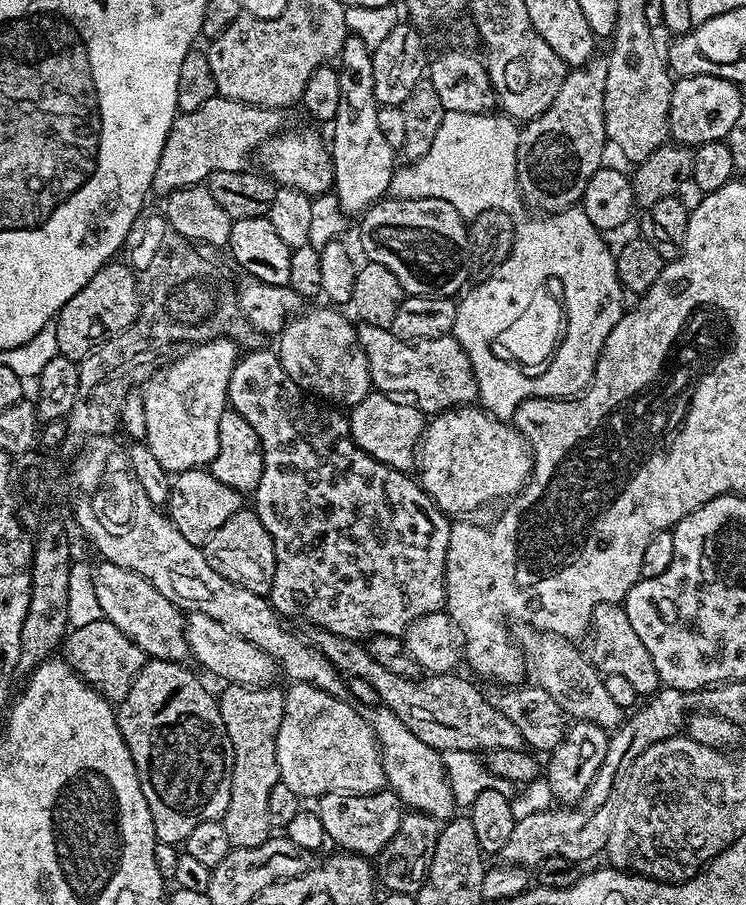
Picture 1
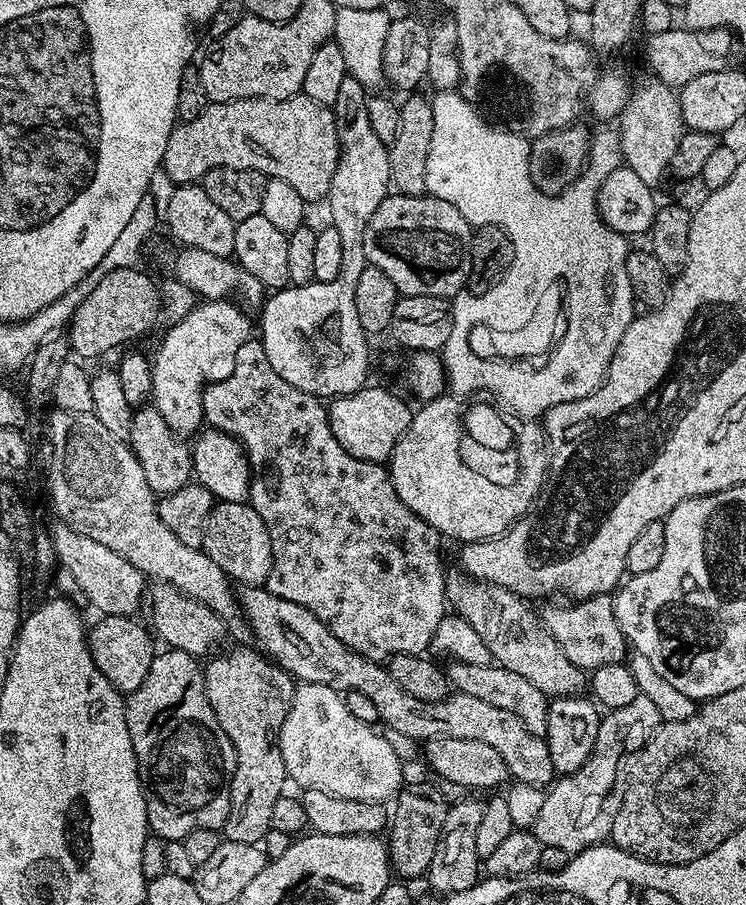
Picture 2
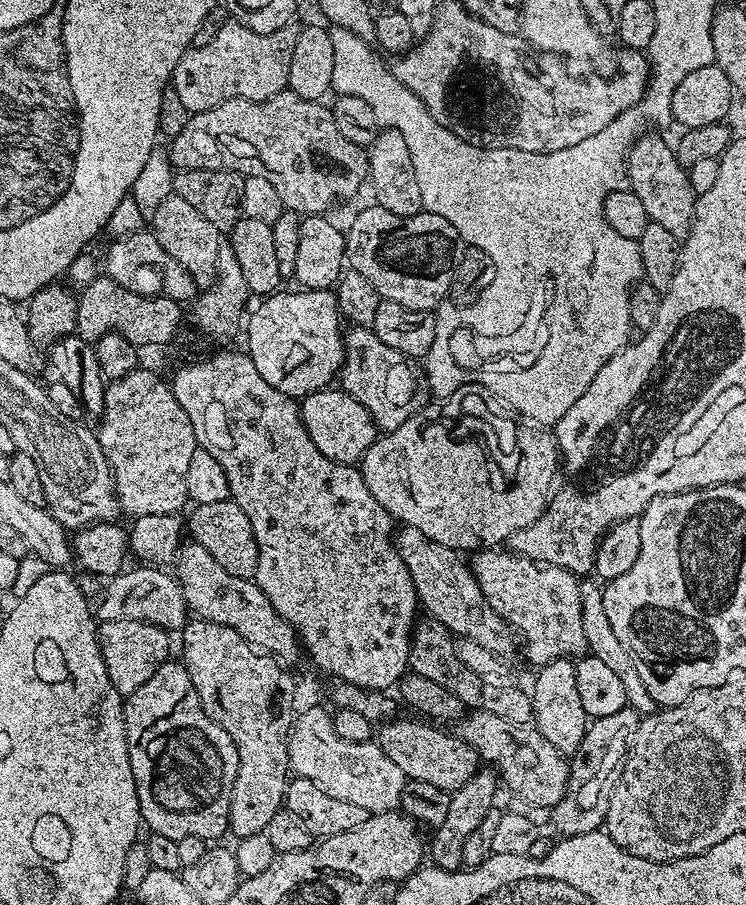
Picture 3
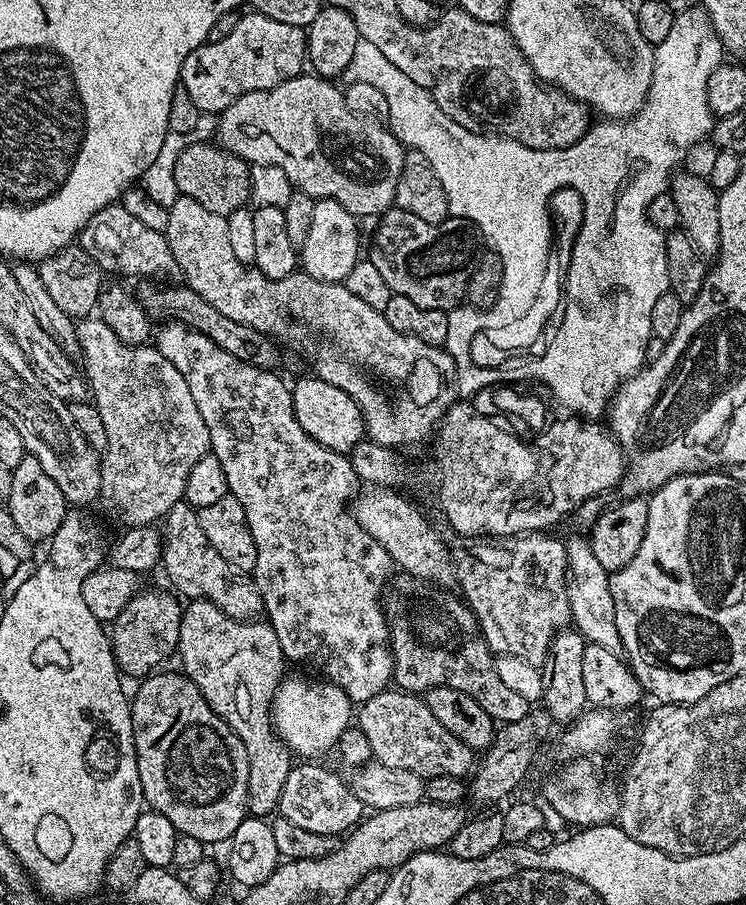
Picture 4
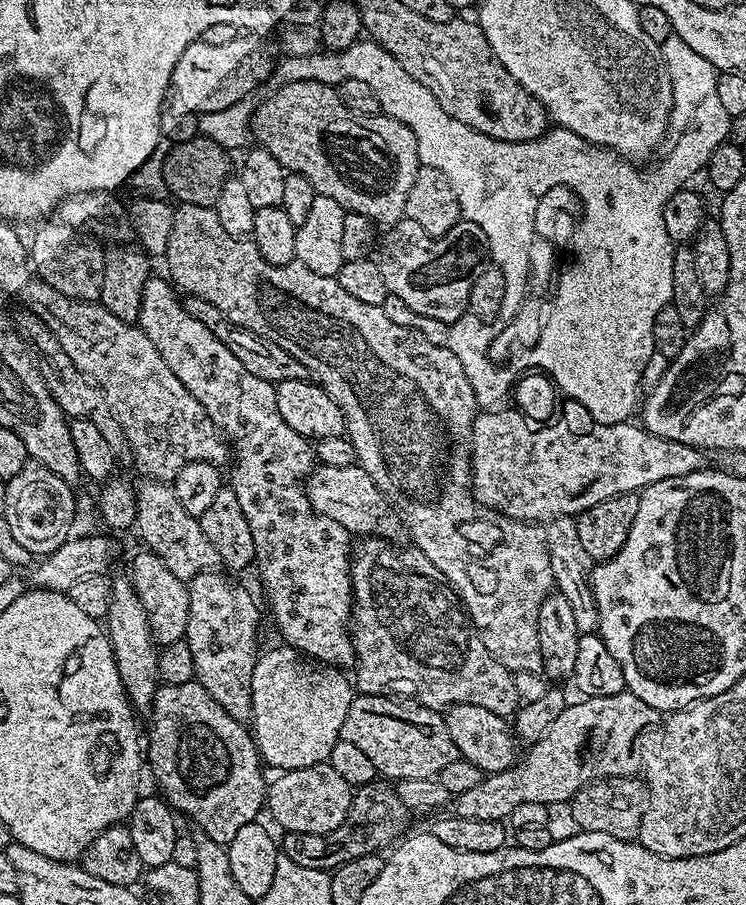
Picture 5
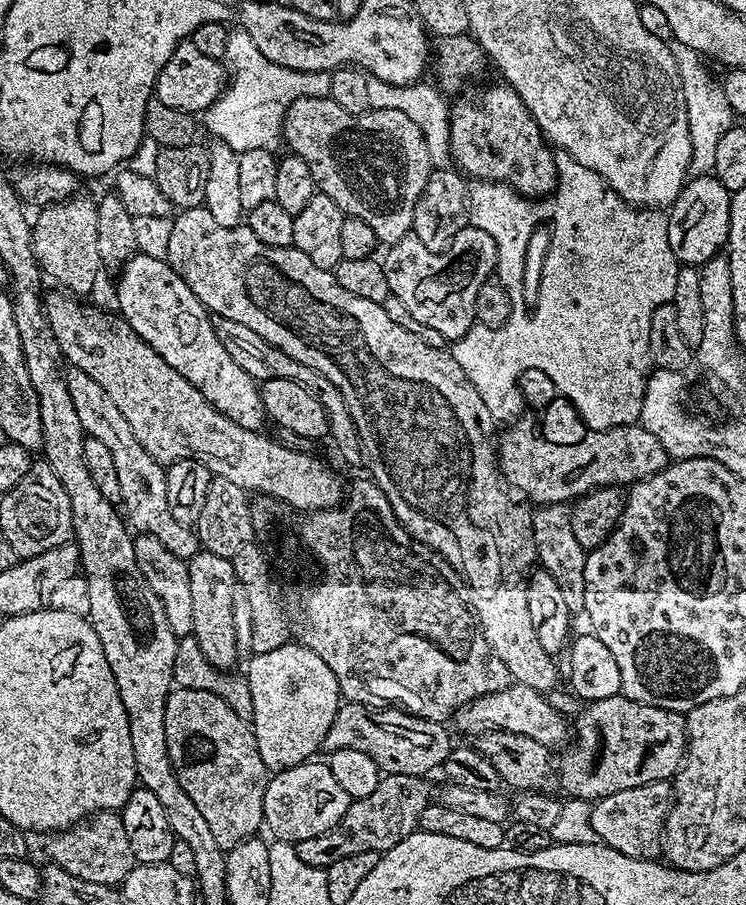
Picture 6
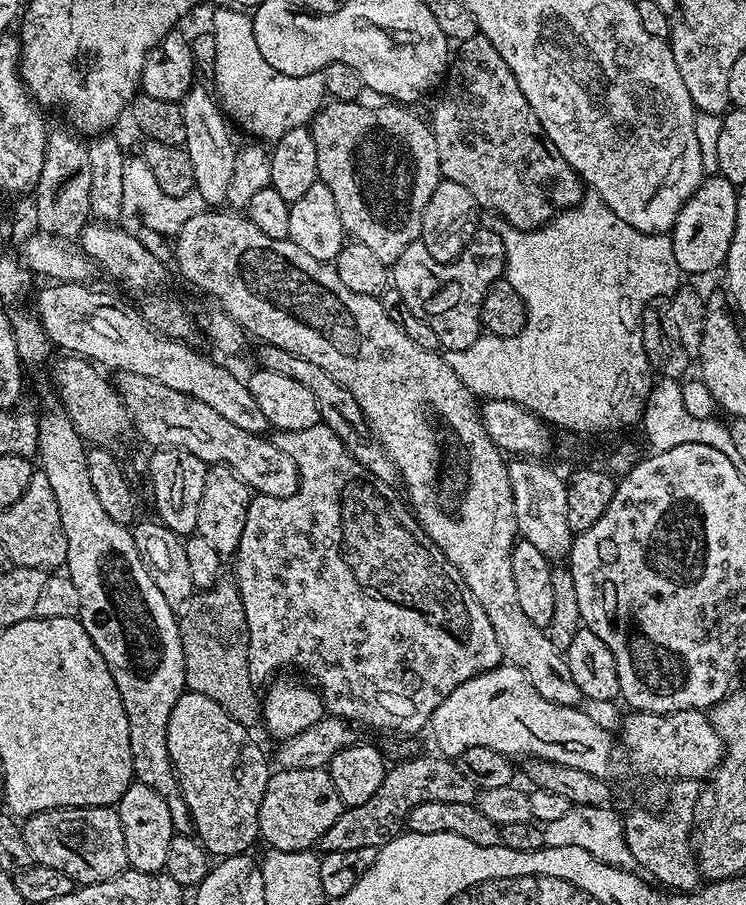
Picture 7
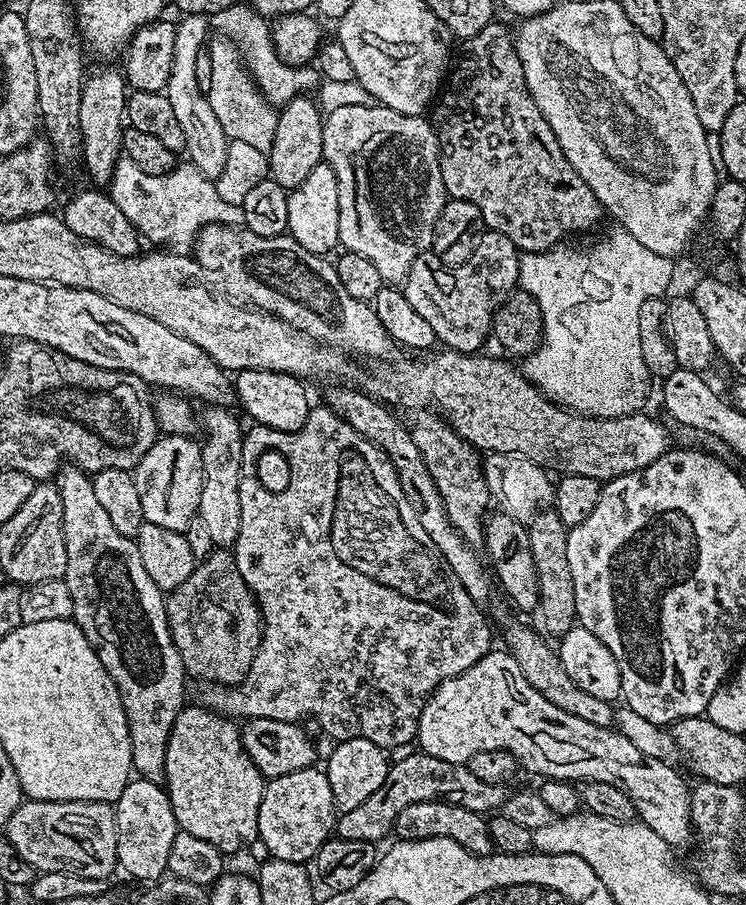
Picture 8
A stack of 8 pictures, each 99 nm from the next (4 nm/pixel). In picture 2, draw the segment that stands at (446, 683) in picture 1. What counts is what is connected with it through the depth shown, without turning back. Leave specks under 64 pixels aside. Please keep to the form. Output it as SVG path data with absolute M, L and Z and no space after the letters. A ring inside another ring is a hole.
M264 586L241 587L238 599L255 641L260 642L265 648L263 651L297 681L330 686L341 694L359 690L374 701L374 706L378 706L383 727L394 727L419 742L436 740L439 736L486 742L486 746L494 746L494 750L502 754L509 773L519 783L537 786L553 783L547 739L530 734L530 730L526 730L526 726L522 726L522 722L514 718L510 710L490 706L490 702L481 702L479 698L470 698L470 694L457 691L438 702L422 702L422 698L406 694L406 690L402 690L402 686L390 678L383 663L366 659L334 638L332 631L313 612L306 610L306 606L298 606L298 602L276 596Z

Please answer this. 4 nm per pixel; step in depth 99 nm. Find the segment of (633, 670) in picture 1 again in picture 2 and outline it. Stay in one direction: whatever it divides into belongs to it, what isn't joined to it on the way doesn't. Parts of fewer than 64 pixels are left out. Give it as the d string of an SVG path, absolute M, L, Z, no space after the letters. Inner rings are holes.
M611 595L591 596L588 600L579 602L564 602L568 604L552 604L556 602L548 602L542 608L542 619L546 630L550 630L550 634L554 638L554 642L558 642L558 646L562 648L562 654L566 654L566 658L570 658L570 662L574 662L574 666L591 670L602 666L603 664L621 664L625 663L624 655L630 652L628 639L624 637L623 630L618 626L616 621L616 610L614 600Z

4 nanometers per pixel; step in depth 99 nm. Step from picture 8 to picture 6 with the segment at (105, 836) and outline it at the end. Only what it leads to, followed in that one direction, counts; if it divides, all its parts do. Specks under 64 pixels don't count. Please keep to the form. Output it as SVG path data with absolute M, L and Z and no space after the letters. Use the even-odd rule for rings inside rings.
M114 810L97 812L87 820L55 833L49 840L49 859L53 863L76 878L98 882L99 885L121 885L137 863L130 838L127 837L124 819Z

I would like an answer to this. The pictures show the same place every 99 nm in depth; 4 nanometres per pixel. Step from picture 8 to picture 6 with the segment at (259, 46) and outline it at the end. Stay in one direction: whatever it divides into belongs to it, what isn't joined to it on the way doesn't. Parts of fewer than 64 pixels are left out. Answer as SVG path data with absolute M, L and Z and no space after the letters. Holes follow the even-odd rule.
M234 28L229 31L223 61L228 69L228 81L224 92L202 114L202 126L212 134L212 138L226 143L236 153L246 150L266 150L273 153L283 143L284 116L288 106L300 97L327 96L330 88L330 74L322 71L295 71L290 67L278 66L268 58L249 38L247 31Z

